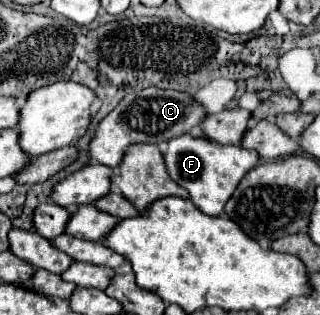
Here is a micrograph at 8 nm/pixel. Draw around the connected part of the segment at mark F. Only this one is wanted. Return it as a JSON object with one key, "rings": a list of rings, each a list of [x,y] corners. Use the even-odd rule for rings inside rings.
{"rings":[[[179,135],[169,141],[165,163],[171,179],[189,191],[189,197],[199,211],[205,215],[221,215],[239,181],[259,163],[259,155],[241,145],[219,145],[215,141],[205,141],[205,137]]]}

